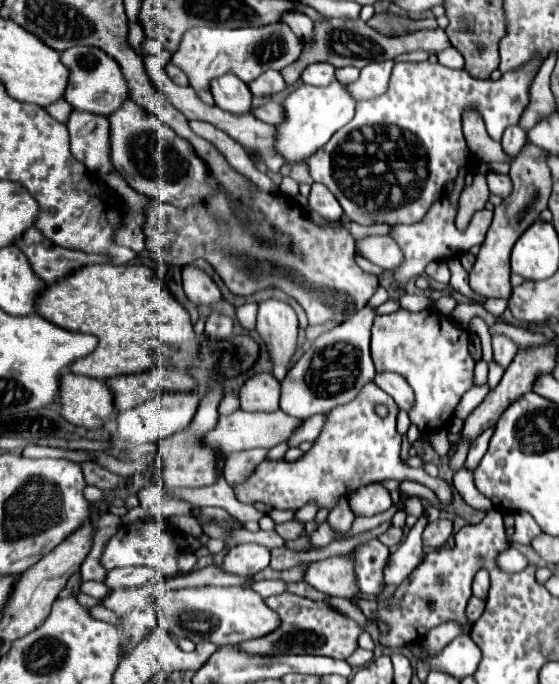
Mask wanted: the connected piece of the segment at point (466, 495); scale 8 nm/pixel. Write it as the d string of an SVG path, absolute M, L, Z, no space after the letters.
M461 468L455 476L453 476L453 486L457 488L457 492L463 496L463 500L469 504L469 506L473 506L473 508L477 508L477 510L491 510L493 508L493 504L477 490L477 486L475 486L475 482L473 482L473 472L469 470L469 468Z

